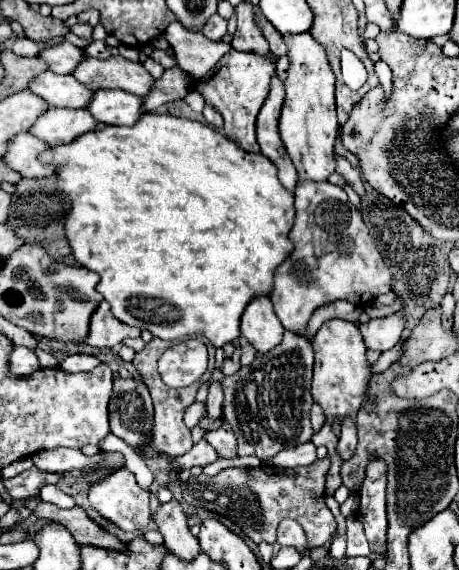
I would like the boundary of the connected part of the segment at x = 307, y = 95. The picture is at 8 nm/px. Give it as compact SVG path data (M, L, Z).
M310 33L284 35L288 45L288 79L286 79L286 101L280 115L280 135L292 157L298 177L302 181L326 181L336 169L334 139L338 131L336 105L334 105L334 73L328 65L324 47L312 39Z

